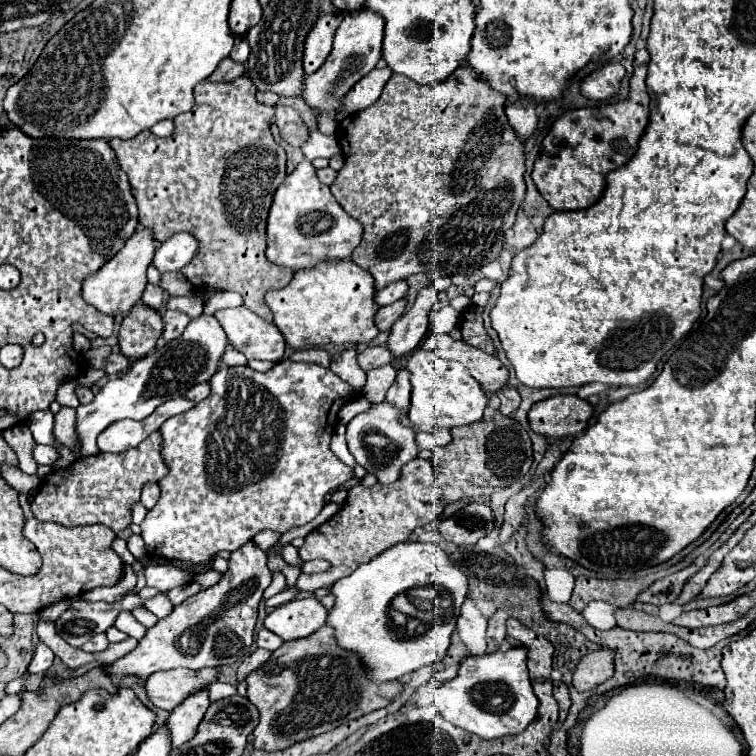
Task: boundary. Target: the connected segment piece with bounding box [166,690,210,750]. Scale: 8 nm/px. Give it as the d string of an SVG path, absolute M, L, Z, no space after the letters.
M200 690L192 696L188 696L176 710L172 710L172 714L166 722L166 728L170 730L172 750L194 738L198 724L202 722L202 716L206 714L208 706L210 706L208 690Z

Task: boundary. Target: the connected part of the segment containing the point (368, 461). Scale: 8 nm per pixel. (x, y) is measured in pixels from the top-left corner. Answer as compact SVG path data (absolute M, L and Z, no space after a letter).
M374 404L368 412L358 414L348 422L346 430L346 440L348 440L348 450L354 456L356 464L366 468L368 474L374 474L378 484L388 486L400 478L400 470L406 462L418 456L420 448L414 440L416 432L414 428L404 428L400 424L400 416L406 412L400 412L398 408L390 408L390 404Z

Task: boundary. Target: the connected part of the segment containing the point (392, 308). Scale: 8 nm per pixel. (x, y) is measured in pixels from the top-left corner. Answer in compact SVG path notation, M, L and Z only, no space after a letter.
M404 298L398 300L398 302L394 302L394 304L390 304L390 306L382 306L382 308L376 312L376 316L374 316L376 328L378 328L380 332L390 332L392 324L404 314L404 310L406 310L406 300L404 300Z

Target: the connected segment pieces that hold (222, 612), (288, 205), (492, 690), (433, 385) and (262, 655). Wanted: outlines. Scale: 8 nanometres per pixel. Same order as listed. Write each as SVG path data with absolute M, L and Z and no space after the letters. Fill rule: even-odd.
M254 540L246 542L242 548L232 552L230 568L224 572L218 584L194 594L176 606L168 618L158 620L134 650L108 666L106 672L114 678L124 674L138 674L138 678L148 678L158 670L172 668L220 668L248 656L254 642L258 604L262 592L272 580L266 560L266 552L260 550Z
M318 130L310 132L308 142L302 146L302 164L284 178L284 182L274 192L274 202L268 214L268 250L266 256L278 266L292 270L310 268L326 258L350 258L352 250L360 244L362 226L352 216L344 212L338 200L332 196L330 188L322 184L312 166L314 158L329 160L341 154L341 148L334 136L322 136Z
M520 646L464 658L458 676L436 688L436 704L448 722L486 740L522 732L536 718L538 710L538 700L528 680L526 648Z
M416 348L406 356L406 370L410 370L412 382L412 398L408 408L410 422L424 432L434 432L436 428L456 428L482 420L484 408L488 404L488 396L482 386L470 376L464 364L454 360L442 360L434 352L424 348ZM422 424L422 426L420 426Z
M258 648L254 650L238 668L238 680L244 680L252 670L256 670L260 664L264 664L268 658L270 658L270 650L264 650L264 648Z

